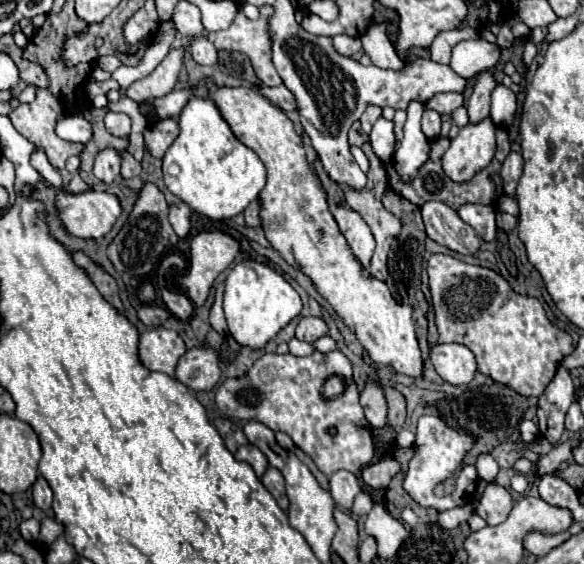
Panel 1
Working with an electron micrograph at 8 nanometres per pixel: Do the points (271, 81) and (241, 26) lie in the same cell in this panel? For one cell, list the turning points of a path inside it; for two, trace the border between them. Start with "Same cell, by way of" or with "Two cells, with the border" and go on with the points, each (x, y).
Same cell, by way of (256, 57)

